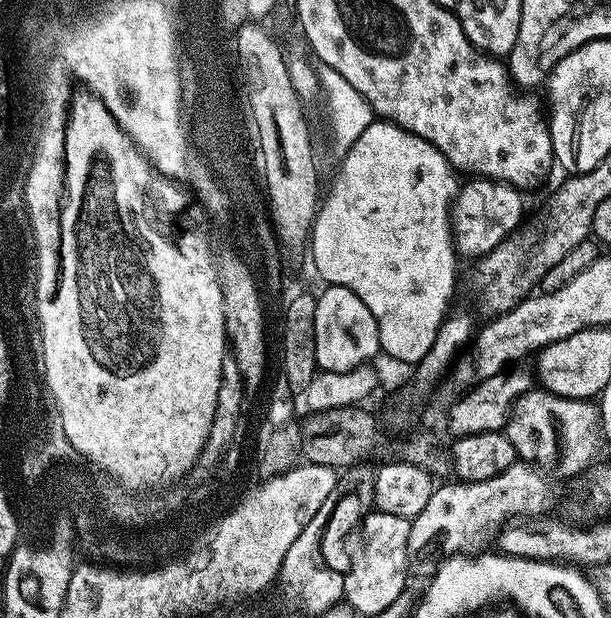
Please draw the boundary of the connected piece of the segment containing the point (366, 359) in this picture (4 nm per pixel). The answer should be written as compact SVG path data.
M334 284L324 289L325 293L320 293L317 296L317 305L315 306L315 358L317 359L317 367L323 372L346 372L360 364L370 363L374 358L373 355L378 355L381 352L381 343L379 342L379 330L375 318L371 314L371 310L367 310L367 306L363 306L363 302L351 290L347 290L343 286Z

